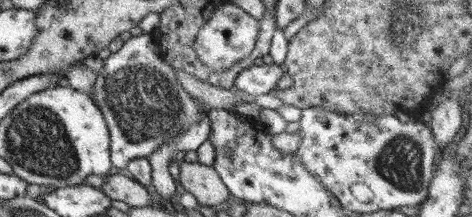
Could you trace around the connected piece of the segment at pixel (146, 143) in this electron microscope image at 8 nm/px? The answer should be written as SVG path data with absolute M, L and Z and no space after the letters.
M152 34L131 36L118 51L111 53L102 61L102 73L95 77L91 97L96 107L102 112L110 137L110 164L114 172L124 172L126 165L136 158L146 158L154 149L174 138L184 126L192 126L207 112L194 105L192 99L176 79L176 73L166 61L159 57L158 44Z

